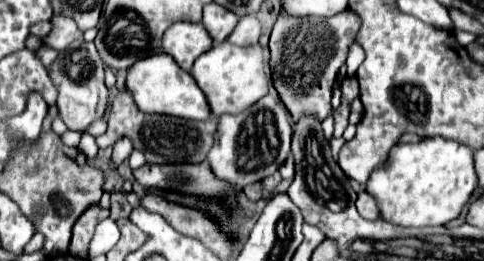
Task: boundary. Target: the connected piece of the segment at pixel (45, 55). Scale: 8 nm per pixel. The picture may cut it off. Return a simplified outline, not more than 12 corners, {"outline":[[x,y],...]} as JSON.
{"outline":[[49,45],[37,49],[37,55],[45,67],[51,67],[59,53]]}

